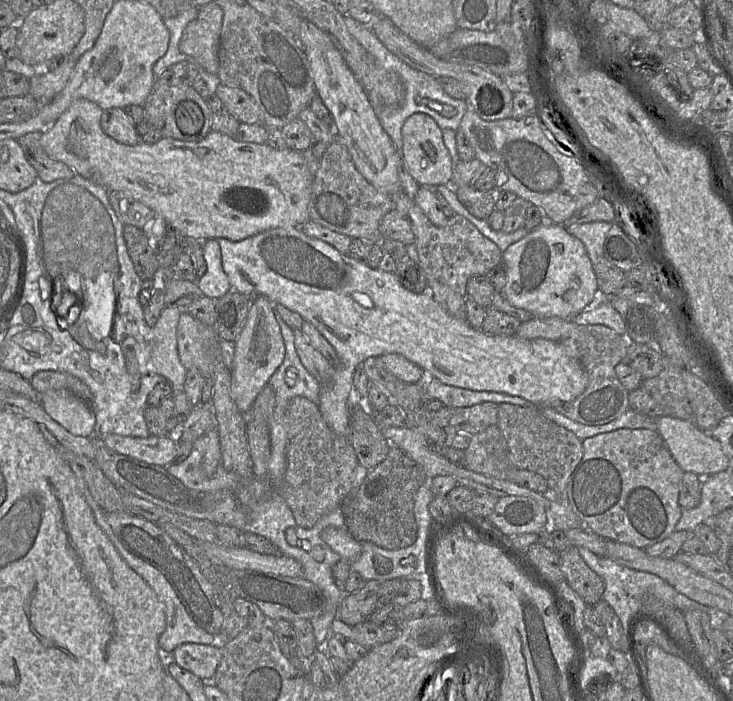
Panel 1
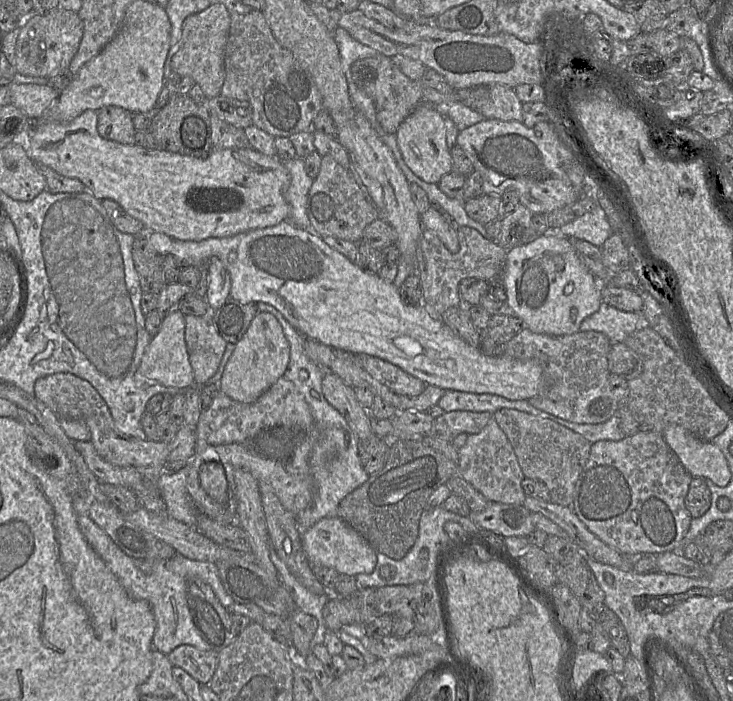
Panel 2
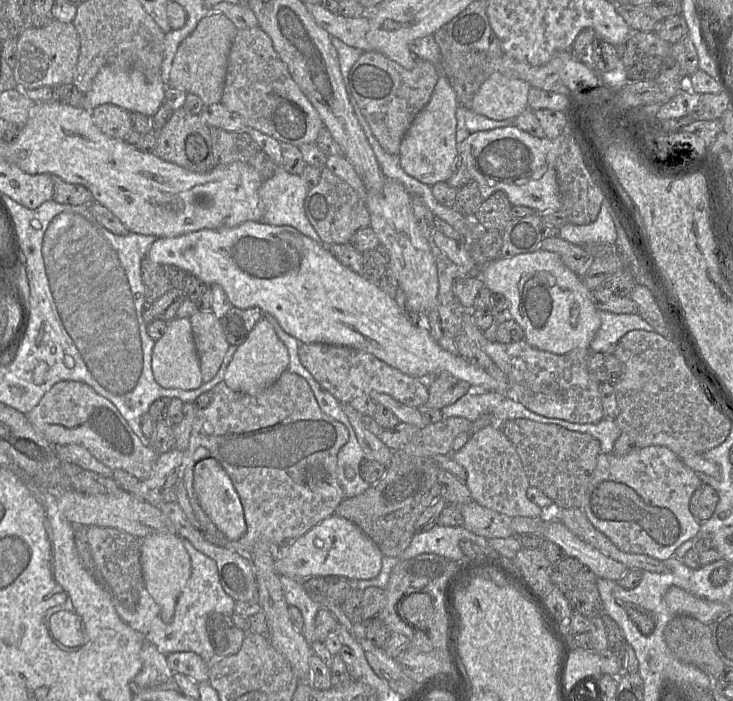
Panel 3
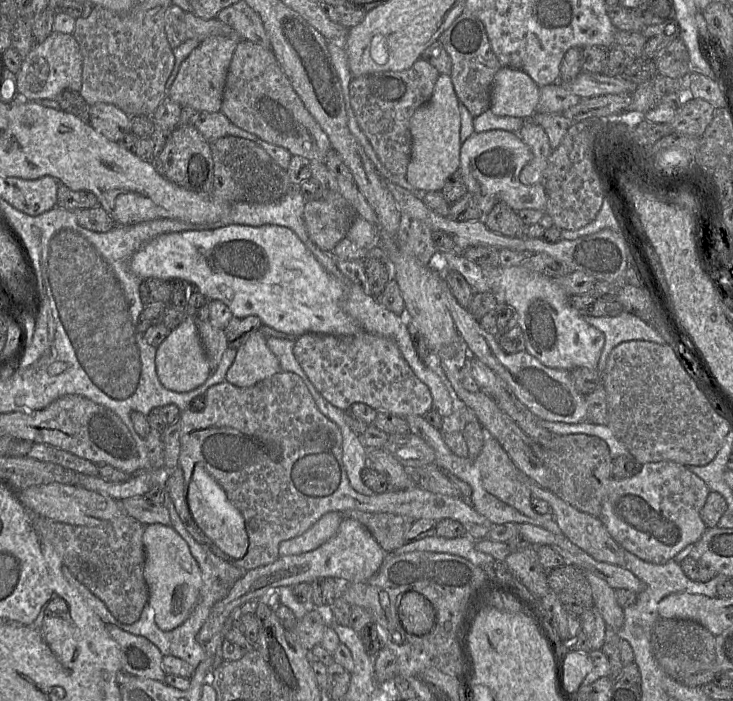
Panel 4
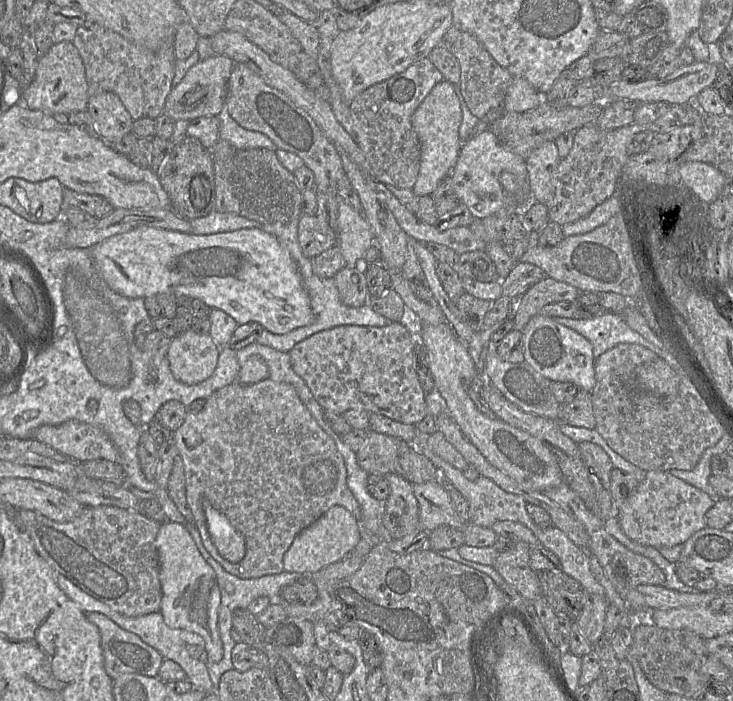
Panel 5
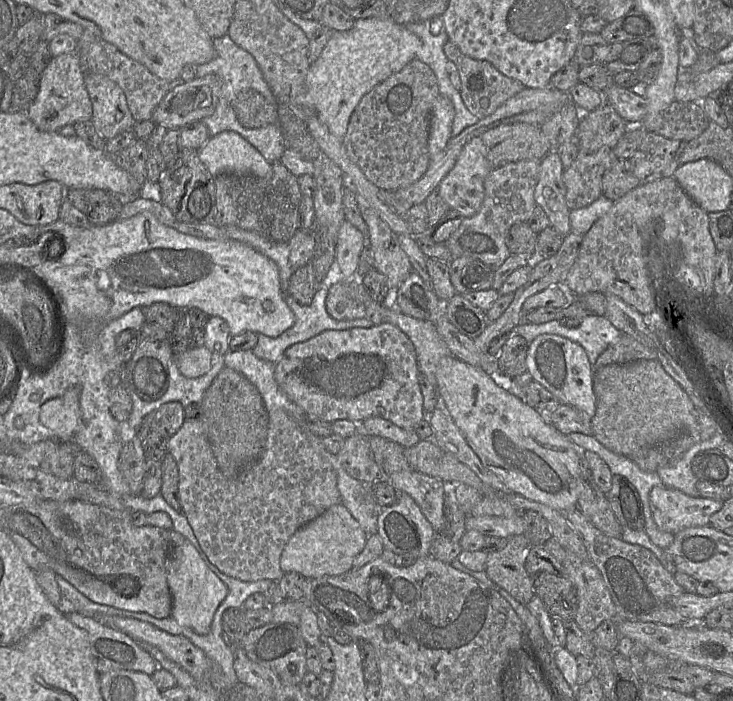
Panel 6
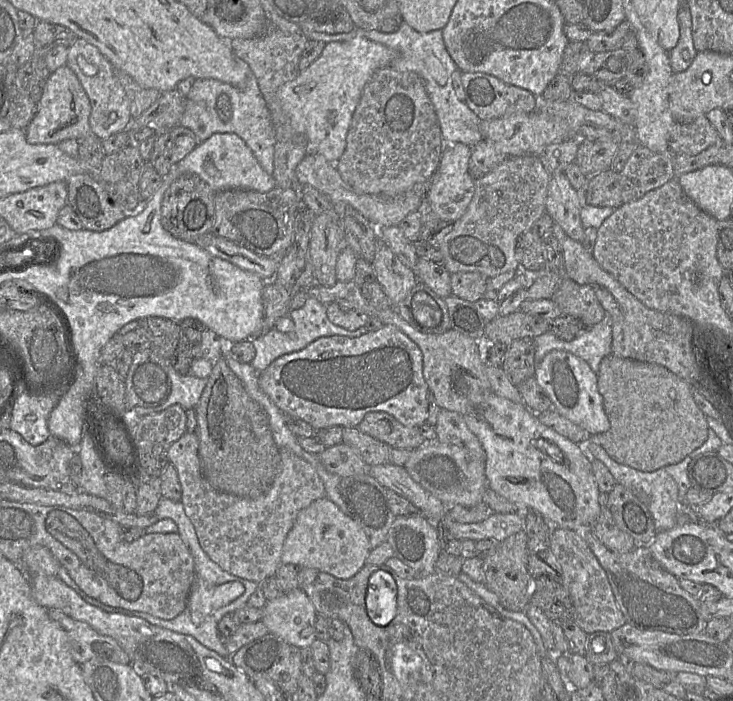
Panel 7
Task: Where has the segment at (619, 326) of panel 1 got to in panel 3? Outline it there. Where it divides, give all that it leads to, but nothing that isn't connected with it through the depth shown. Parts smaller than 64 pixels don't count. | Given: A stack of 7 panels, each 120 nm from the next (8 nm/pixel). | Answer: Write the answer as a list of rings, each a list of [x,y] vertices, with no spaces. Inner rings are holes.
[[[598,310],[601,326],[590,344],[591,352],[613,354],[619,340],[631,330],[655,331],[639,314],[617,314]]]

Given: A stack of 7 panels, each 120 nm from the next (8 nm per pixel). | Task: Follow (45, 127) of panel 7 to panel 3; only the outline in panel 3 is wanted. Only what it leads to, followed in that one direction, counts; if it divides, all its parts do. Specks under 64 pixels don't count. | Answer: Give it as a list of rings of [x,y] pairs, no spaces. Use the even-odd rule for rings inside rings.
[[[53,19],[41,28],[28,25],[17,37],[13,76],[18,88],[26,92],[44,86],[52,88],[73,84],[79,53],[80,41],[73,23],[62,23]]]

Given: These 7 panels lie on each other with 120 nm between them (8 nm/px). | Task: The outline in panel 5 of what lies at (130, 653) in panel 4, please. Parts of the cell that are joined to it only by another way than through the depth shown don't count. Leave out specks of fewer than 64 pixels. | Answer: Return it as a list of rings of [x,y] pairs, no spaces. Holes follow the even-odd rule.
[[[90,612],[85,614],[87,620],[96,625],[99,630],[104,668],[110,678],[115,679],[122,674],[129,673],[157,677],[159,667],[164,660],[157,650],[142,641],[138,635],[119,627],[102,613]]]

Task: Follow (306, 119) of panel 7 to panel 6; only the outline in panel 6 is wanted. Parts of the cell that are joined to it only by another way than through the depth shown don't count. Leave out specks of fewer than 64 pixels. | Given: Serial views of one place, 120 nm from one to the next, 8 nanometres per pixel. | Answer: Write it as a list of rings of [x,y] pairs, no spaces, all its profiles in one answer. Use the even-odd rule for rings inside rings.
[[[356,20],[349,31],[336,31],[317,60],[311,63],[305,80],[305,102],[299,107],[312,108],[321,123],[343,141],[349,120],[364,95],[416,58],[421,40],[404,25],[391,20]]]

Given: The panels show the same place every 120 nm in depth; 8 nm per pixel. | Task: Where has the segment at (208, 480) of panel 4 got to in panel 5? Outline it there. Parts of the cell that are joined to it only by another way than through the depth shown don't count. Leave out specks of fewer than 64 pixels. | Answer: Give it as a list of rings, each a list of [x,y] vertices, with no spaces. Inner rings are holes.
[[[202,501],[202,509],[207,530],[219,554],[232,563],[240,562],[246,553],[245,538],[226,518],[208,501]]]

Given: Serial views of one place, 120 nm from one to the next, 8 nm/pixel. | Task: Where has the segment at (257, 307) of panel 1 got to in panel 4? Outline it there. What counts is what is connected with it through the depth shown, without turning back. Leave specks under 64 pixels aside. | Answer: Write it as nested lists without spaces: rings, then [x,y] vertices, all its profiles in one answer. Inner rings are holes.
[[[259,329],[237,349],[225,381],[237,387],[250,387],[280,371],[279,360],[268,348],[267,337]]]

